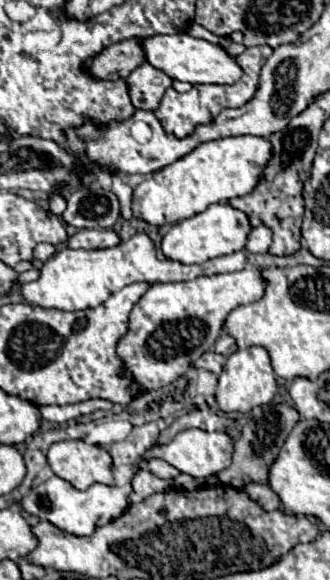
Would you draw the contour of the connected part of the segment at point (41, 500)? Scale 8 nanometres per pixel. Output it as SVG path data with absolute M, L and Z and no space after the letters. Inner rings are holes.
M52 477L38 487L34 487L24 499L22 499L22 509L38 519L46 519L58 529L72 533L72 535L92 535L96 527L102 527L110 523L112 519L120 517L126 507L128 507L128 493L132 490L131 483L124 486L102 485L94 483L86 491L74 489L68 481L60 477Z

